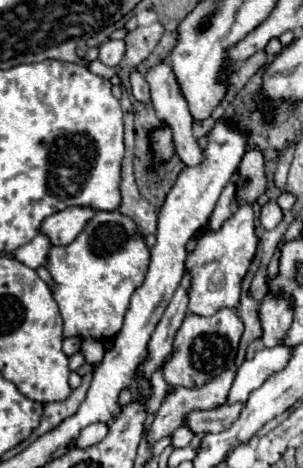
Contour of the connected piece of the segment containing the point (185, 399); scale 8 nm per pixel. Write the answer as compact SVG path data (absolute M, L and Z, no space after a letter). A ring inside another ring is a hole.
M224 372L212 378L202 388L174 388L174 392L170 392L162 402L160 410L150 418L152 426L148 440L154 444L162 436L172 434L180 426L180 420L184 420L184 416L188 416L188 412L194 412L196 408L216 408L224 404L232 380L234 374Z

